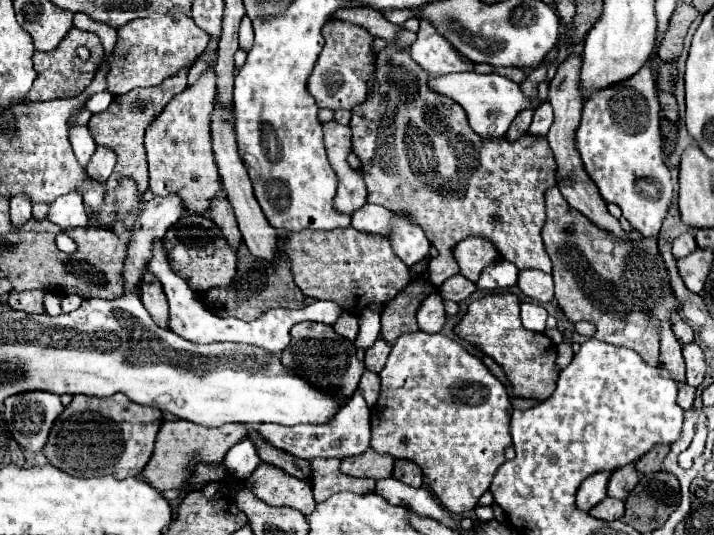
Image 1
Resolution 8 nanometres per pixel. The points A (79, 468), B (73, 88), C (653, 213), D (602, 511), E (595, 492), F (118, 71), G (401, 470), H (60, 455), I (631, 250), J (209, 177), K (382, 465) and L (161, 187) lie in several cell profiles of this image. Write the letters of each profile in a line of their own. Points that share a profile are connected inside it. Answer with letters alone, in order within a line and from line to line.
A H
B
C
D
E
F
G
I
J L
K

